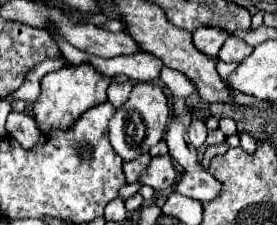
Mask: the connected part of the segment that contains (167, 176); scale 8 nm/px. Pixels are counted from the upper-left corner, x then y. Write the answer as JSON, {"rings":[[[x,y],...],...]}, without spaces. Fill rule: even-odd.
{"rings":[[[162,155],[162,157],[152,157],[148,171],[144,173],[144,177],[140,177],[140,183],[150,185],[155,191],[160,191],[172,187],[176,179],[178,179],[178,173],[172,167],[170,155]]]}

